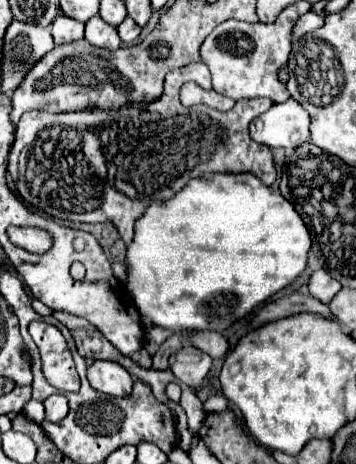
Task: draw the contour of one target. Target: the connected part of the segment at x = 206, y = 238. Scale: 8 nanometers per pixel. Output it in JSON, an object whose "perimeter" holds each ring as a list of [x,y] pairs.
{"perimeter":[[[222,173],[200,175],[198,179],[190,179],[190,183],[186,183],[186,187],[182,191],[178,191],[178,195],[174,195],[174,199],[166,199],[166,203],[154,203],[154,207],[148,207],[144,211],[144,215],[138,219],[138,223],[134,225],[134,239],[126,245],[126,259],[124,259],[126,291],[132,297],[134,305],[138,307],[140,315],[146,317],[150,321],[150,325],[154,325],[154,327],[164,327],[164,329],[170,329],[180,335],[188,335],[194,331],[224,333],[230,325],[234,325],[236,321],[250,315],[256,305],[270,299],[274,293],[284,289],[288,283],[292,283],[304,271],[310,245],[312,245],[310,235],[306,231],[306,225],[302,223],[302,217],[296,213],[296,209],[282,195],[272,193],[270,187],[266,187],[256,175],[246,175],[246,173],[242,173],[242,175],[222,175]]]}

